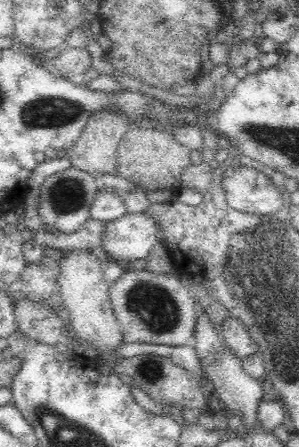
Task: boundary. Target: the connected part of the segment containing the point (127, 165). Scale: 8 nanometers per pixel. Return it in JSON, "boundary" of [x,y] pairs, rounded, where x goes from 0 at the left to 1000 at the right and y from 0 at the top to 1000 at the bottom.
{"boundary":[[[435,280],[391,331],[391,391],[488,427],[609,418],[612,385],[639,371],[635,336],[592,320],[565,293]]]}

